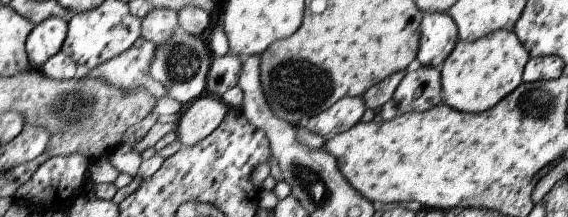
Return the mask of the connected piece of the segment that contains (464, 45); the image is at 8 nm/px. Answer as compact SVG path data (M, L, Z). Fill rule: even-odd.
M499 29L473 42L458 41L440 69L445 104L464 113L482 113L492 109L522 82L530 56L514 31Z

